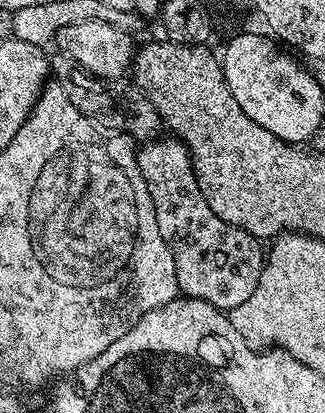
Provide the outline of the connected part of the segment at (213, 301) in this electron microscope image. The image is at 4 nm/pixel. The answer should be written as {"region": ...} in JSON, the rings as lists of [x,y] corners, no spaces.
{"region":[[[163,135],[154,141],[140,144],[135,158],[141,171],[141,179],[145,179],[145,187],[149,187],[149,199],[153,199],[157,227],[173,255],[180,294],[184,297],[196,297],[224,311],[241,307],[241,303],[245,303],[245,299],[253,295],[253,290],[257,288],[257,279],[261,279],[265,249],[264,246],[259,246],[262,245],[260,238],[249,235],[225,223],[225,219],[213,215],[213,207],[205,203],[201,187],[197,187],[197,175],[191,166],[191,153],[178,137]]]}

